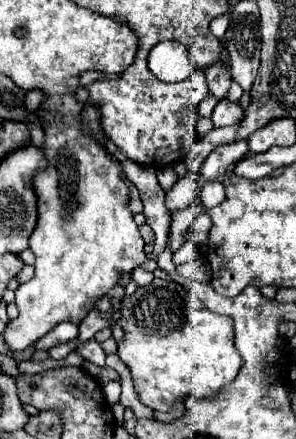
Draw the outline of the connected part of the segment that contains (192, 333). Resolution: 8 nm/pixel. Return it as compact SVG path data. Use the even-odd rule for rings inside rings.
M155 278L149 286L139 286L133 296L125 296L121 300L119 324L125 336L119 342L117 354L131 372L139 400L151 410L167 412L171 410L175 400L185 398L189 394L199 398L211 396L225 384L231 384L243 364L233 342L233 320L229 320L229 316L209 312L199 304L197 298L193 298L181 284L173 280Z

